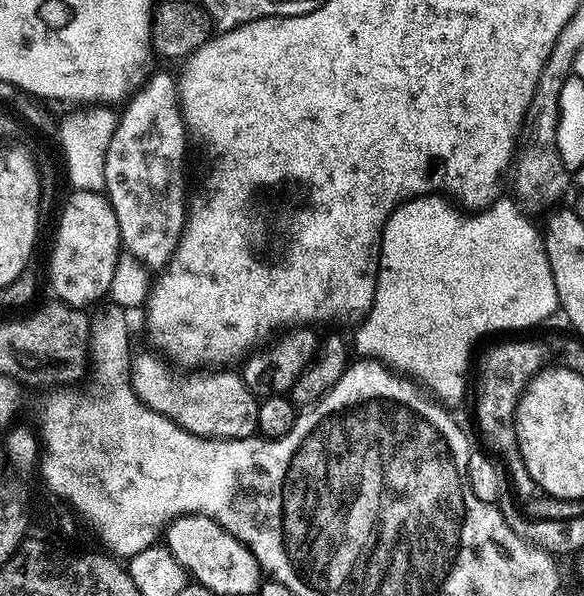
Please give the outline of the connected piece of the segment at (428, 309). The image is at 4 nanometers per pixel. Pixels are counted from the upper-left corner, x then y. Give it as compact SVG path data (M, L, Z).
M436 195L431 196L416 196L414 200L407 200L404 204L400 204L393 211L392 214L387 218L387 222L385 223L385 229L381 232L381 257L377 259L377 281L375 282L375 298L373 299L373 305L371 306L371 310L367 315L365 315L364 320L361 321L360 324L356 325L355 332L357 332L357 337L354 338L352 347L355 349L357 347L356 355L361 358L368 358L370 360L378 360L380 364L385 365L386 368L408 378L410 381L416 382L436 403L444 406L446 409L454 410L453 408L457 408L461 404L461 399L465 396L465 371L470 371L471 368L471 360L469 364L469 355L473 352L473 343L476 342L480 336L485 336L488 332L501 332L497 334L509 334L512 328L533 328L536 324L541 324L545 319L548 318L549 315L554 311L555 313L558 311L559 305L557 302L557 291L555 290L555 278L551 274L551 266L547 262L547 254L545 253L545 241L543 239L542 233L539 231L539 228L536 228L535 225L532 224L530 217L528 215L523 214L522 209L518 207L516 203L512 199L505 200L506 198L498 198L495 203L493 203L492 208L487 208L481 211L478 211L476 214L465 215L462 214L448 199L438 198Z

